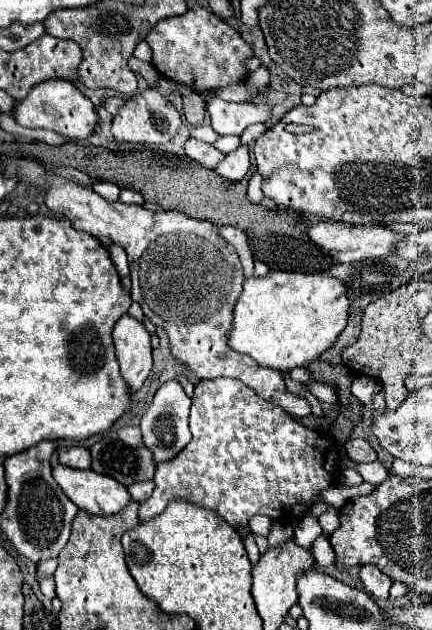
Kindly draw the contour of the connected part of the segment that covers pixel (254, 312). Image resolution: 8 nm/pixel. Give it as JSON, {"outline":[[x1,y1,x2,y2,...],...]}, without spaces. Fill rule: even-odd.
{"outline":[[272,270,264,278,248,278,244,282,244,290,234,308,234,324,228,336,228,344,250,358,254,358,260,366,276,368,280,372,288,372,296,366,306,366,316,360,326,348,334,344,340,332,348,324,350,316,350,298,346,296,346,286,328,274,304,274,304,272,284,272]]}

